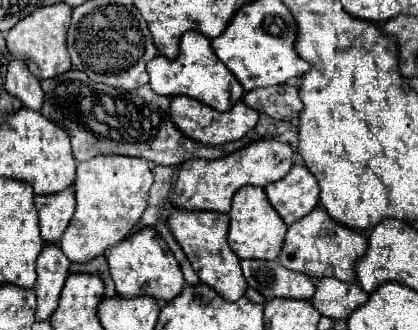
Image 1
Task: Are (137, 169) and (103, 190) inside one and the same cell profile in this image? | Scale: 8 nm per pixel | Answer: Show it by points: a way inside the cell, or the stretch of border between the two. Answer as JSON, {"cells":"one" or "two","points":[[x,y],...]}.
{"cells":"one","points":[[120,182]]}

